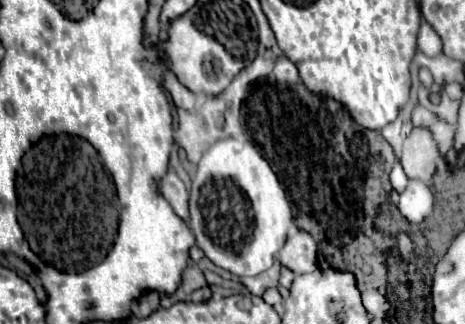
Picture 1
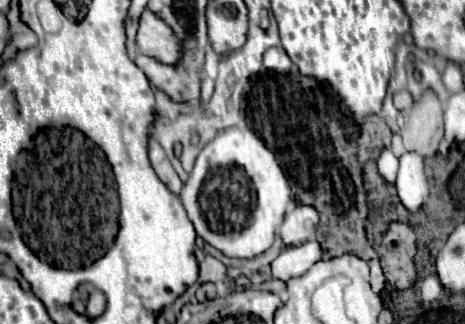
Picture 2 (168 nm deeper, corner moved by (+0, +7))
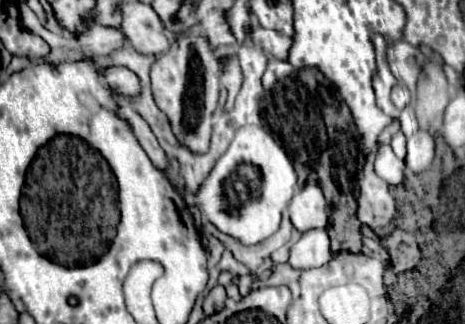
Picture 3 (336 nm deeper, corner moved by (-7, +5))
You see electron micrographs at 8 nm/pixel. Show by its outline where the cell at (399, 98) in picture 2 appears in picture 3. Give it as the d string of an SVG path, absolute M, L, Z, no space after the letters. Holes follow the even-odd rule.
M397 84L397 86L393 88L393 92L391 92L391 100L393 100L393 104L395 104L399 110L403 110L403 108L411 102L411 94L409 94L409 90L407 90L403 84Z

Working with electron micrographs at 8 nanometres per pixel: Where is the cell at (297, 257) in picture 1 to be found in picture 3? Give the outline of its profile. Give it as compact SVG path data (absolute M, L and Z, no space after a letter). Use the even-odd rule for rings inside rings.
M305 182L305 186L295 192L293 200L289 202L289 216L291 224L299 232L327 226L327 202L323 198L321 188L315 182Z

